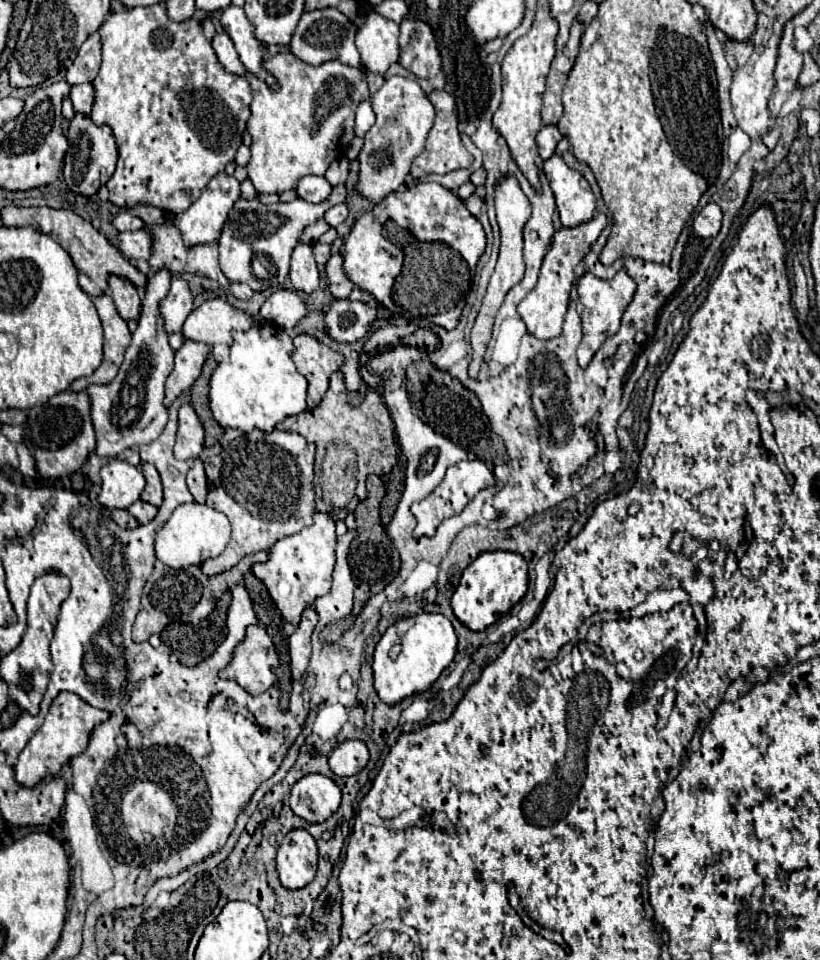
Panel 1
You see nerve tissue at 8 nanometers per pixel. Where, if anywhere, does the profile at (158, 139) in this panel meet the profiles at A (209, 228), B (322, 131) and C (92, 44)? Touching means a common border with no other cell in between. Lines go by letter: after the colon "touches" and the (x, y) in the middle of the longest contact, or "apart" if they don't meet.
A: touches (200, 193)
B: touches (251, 100)
C: touches (100, 56)

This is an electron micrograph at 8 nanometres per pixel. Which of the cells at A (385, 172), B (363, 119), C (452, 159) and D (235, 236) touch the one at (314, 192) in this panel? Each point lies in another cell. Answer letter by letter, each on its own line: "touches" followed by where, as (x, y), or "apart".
A: apart
B: apart
C: apart
D: touches (314, 202)

